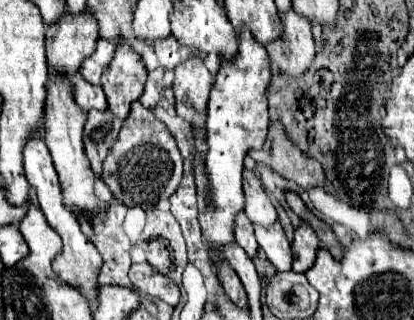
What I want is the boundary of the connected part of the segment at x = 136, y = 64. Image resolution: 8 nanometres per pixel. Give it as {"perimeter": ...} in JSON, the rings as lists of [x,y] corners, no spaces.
{"perimeter":[[[121,41],[101,79],[101,87],[109,101],[109,111],[113,111],[113,115],[119,119],[125,119],[129,115],[131,103],[141,97],[145,81],[145,63],[125,41]]]}

